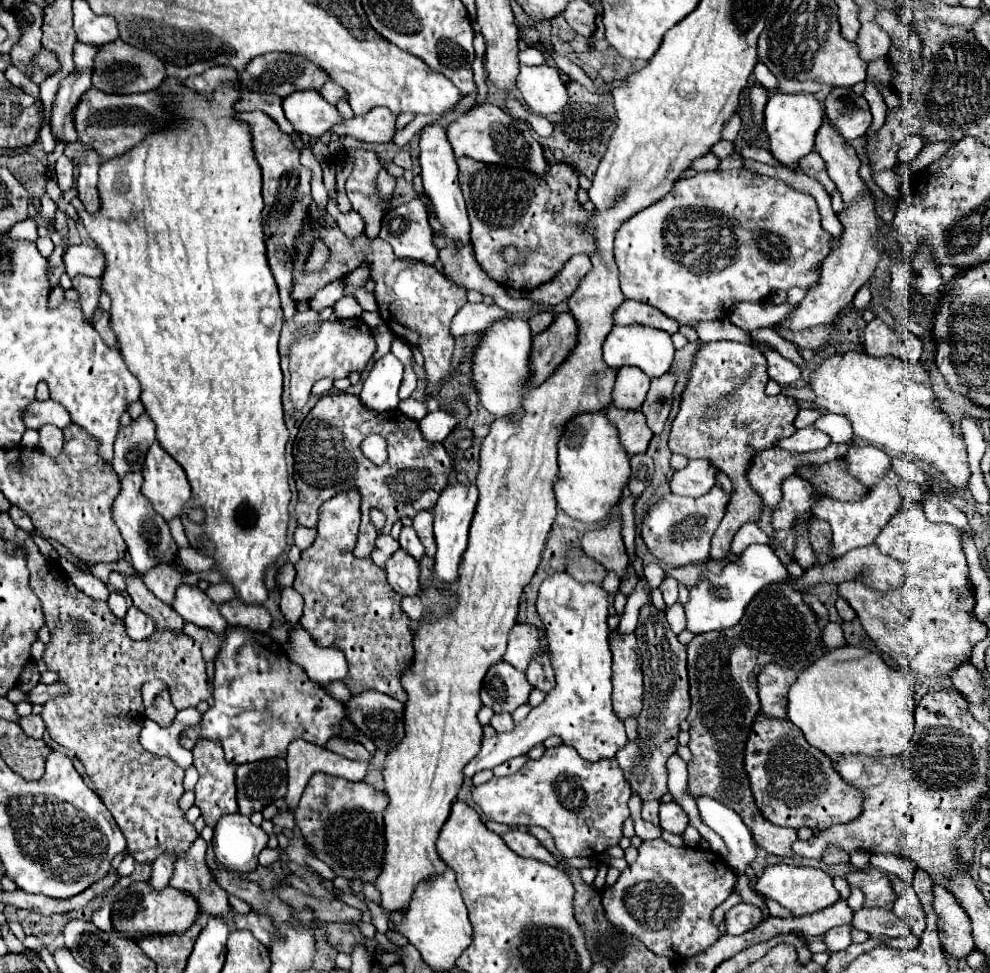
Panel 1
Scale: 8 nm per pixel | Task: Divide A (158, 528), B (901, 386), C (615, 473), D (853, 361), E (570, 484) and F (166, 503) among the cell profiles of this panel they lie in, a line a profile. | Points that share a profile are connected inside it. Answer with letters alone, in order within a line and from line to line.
A
B D
C E
F

